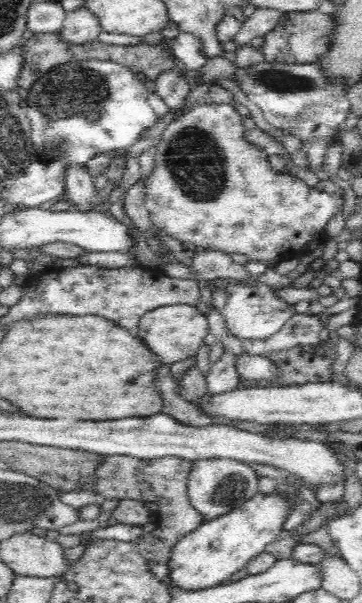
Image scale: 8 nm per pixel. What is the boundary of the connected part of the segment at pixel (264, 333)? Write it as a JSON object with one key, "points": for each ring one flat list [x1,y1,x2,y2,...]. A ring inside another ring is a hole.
{"points":[[213,278,211,283,228,292,228,300,220,310,225,320,226,331,236,338,266,340,277,334,295,315,294,305,288,304,276,295,276,289,256,280,254,285,246,280]]}

